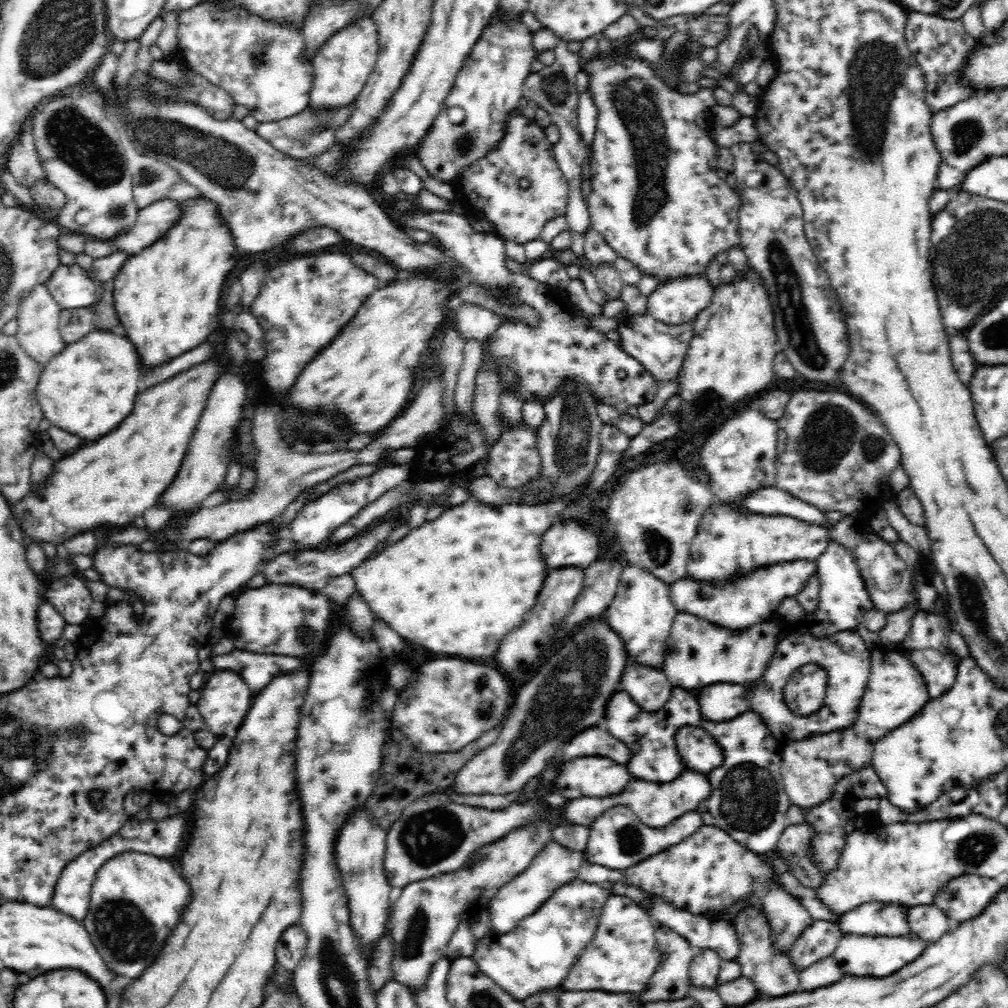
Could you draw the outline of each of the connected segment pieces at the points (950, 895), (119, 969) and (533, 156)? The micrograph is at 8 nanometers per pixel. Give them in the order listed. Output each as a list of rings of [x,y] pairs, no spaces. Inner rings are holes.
[[[961,874],[951,878],[935,894],[933,903],[950,919],[964,922],[984,911],[995,897],[1003,879],[993,879],[976,874]]]
[[[126,852],[110,858],[100,870],[90,894],[90,911],[83,926],[90,932],[90,937],[114,973],[118,976],[140,979],[162,952],[170,936],[180,925],[187,907],[190,905],[190,884],[178,872],[170,860],[156,858],[151,854]]]
[[[516,107],[509,110],[505,116],[504,134],[502,138],[489,150],[488,153],[478,157],[473,164],[466,165],[458,170],[454,178],[457,185],[456,194],[463,211],[460,213],[468,218],[485,218],[496,235],[507,243],[523,245],[529,240],[541,236],[545,224],[555,216],[565,216],[568,208],[568,194],[570,183],[562,173],[554,156],[553,144],[547,139],[544,127],[535,119],[530,119]],[[520,178],[528,178],[530,186],[520,187]]]

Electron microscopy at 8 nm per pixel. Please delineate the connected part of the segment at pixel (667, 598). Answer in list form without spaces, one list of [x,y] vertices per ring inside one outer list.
[[[628,564],[620,578],[614,600],[604,614],[607,626],[622,637],[628,656],[632,656],[636,663],[658,668],[662,666],[666,639],[678,613],[672,602],[670,586],[671,583],[654,577],[642,567]]]

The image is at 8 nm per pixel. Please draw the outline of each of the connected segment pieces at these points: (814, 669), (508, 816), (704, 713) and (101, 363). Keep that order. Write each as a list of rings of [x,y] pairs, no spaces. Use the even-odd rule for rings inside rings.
[[[806,664],[791,674],[785,684],[784,698],[791,712],[810,715],[823,708],[827,674],[817,664]]]
[[[448,791],[421,796],[408,804],[402,811],[400,818],[397,818],[387,830],[383,864],[387,881],[394,890],[399,891],[413,882],[428,880],[440,874],[460,870],[470,860],[471,854],[476,849],[497,841],[510,830],[521,827],[540,813],[543,813],[543,808],[532,800],[526,804],[517,804],[514,801],[504,810],[486,810],[485,808],[456,805],[450,801]]]
[[[728,682],[707,686],[696,697],[700,715],[706,722],[732,720],[751,706],[749,691],[742,685]]]
[[[92,330],[43,365],[35,391],[43,418],[52,426],[84,440],[98,440],[118,428],[130,414],[141,378],[137,354],[126,338],[110,331]]]

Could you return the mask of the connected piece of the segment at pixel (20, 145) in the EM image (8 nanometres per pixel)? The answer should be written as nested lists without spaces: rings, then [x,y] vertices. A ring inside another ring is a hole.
[[[31,130],[22,132],[14,142],[8,154],[7,170],[22,186],[29,189],[40,180],[48,180]]]

